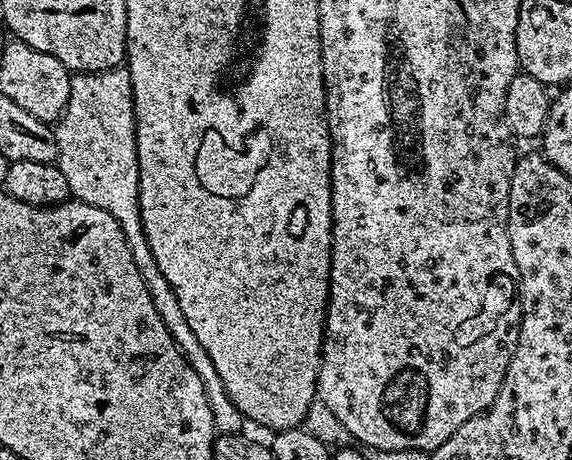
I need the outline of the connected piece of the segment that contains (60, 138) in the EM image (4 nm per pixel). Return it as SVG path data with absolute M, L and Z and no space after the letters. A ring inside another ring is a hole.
M127 67L111 68L105 72L75 73L70 82L64 113L56 121L54 131L58 163L62 174L66 174L66 182L70 182L72 196L83 204L106 210L106 214L110 214L118 222L118 226L122 226L126 246L130 246L134 266L138 266L138 274L142 274L142 282L146 282L146 290L150 290L158 318L162 318L162 322L170 330L174 342L179 346L186 362L190 362L194 374L202 378L217 433L237 435L241 431L240 424L242 425L240 411L234 406L222 378L218 378L218 370L214 370L210 354L206 354L202 342L198 342L194 330L190 330L190 322L186 322L186 314L182 314L178 298L174 298L174 290L170 282L166 282L166 274L162 274L158 261L154 259L154 250L150 250L150 242L142 226L140 171L136 161L136 115Z

